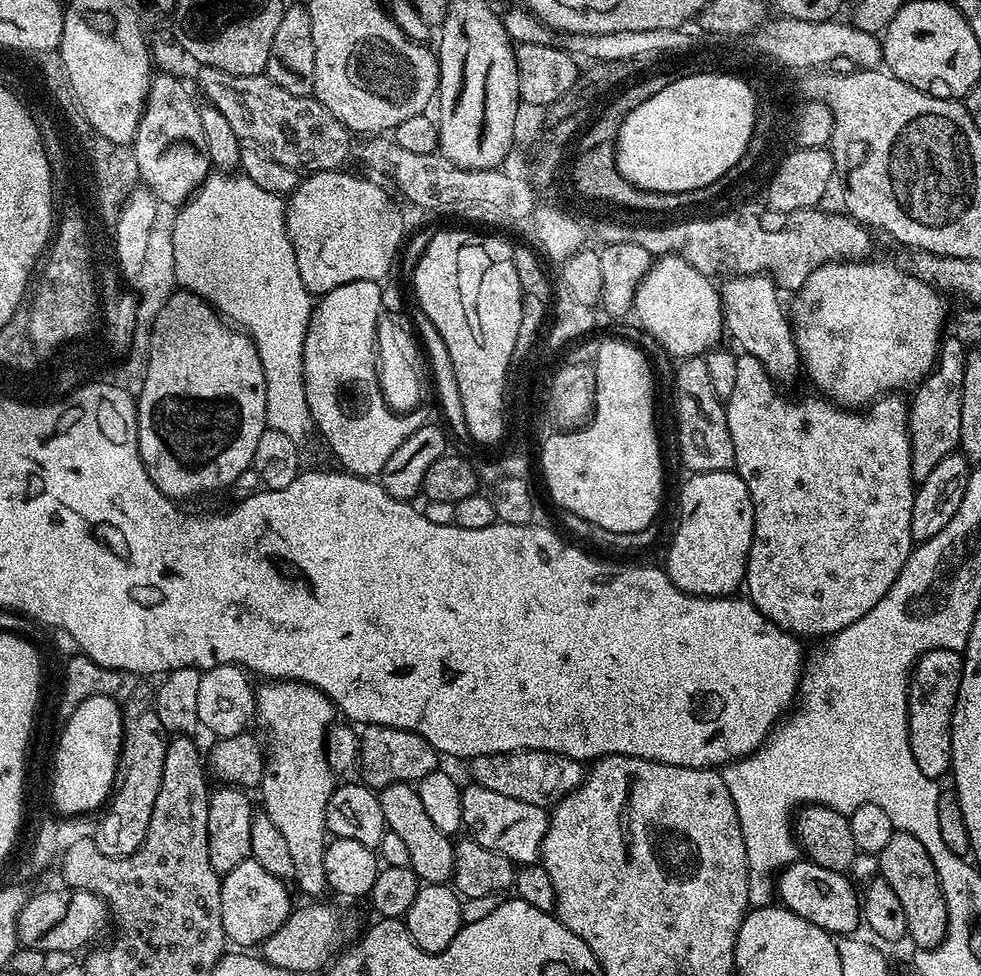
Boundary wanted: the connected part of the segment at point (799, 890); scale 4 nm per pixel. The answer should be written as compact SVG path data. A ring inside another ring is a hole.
M797 858L784 865L774 880L774 892L783 907L840 938L855 933L852 931L862 924L862 900L855 886L845 873L823 869L808 858Z

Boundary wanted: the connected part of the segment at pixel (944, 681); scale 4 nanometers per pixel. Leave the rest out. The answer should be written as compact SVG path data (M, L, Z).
M935 648L917 660L916 667L906 680L910 754L914 754L918 770L934 781L939 781L940 776L947 777L952 766L952 715L963 669L964 658L959 651Z

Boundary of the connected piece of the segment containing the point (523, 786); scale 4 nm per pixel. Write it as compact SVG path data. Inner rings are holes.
M507 752L506 754L486 754L471 761L471 779L486 790L518 798L518 802L530 802L545 810L551 809L570 795L586 775L581 761L553 752Z

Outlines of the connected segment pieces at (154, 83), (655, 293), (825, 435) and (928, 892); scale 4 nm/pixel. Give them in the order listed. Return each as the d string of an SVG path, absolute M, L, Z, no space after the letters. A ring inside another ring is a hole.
M168 72L153 75L148 87L148 102L131 150L137 158L139 179L161 205L182 206L208 177L210 161L204 150L202 118L183 79Z
M661 255L640 280L632 298L636 320L675 358L704 356L725 335L724 306L717 285L680 255Z
M747 354L737 355L738 375L734 377L734 394L726 402L724 413L730 430L730 442L734 442L734 469L736 475L746 482L752 503L752 545L748 551L748 569L744 572L747 599L770 622L797 638L804 636L824 636L831 638L846 626L858 622L894 586L902 566L906 566L908 555L912 553L914 541L910 530L910 516L914 510L914 498L918 487L912 478L911 434L908 433L908 407L905 397L900 394L885 394L860 410L845 410L823 395L804 396L801 400L787 400L781 389L766 374L762 362Z
M893 831L890 842L878 855L878 872L886 882L890 882L894 895L902 901L908 927L907 939L913 940L917 949L941 944L948 925L946 898L942 898L942 886L938 882L934 862L930 862L930 854L926 854L926 846L910 834Z

